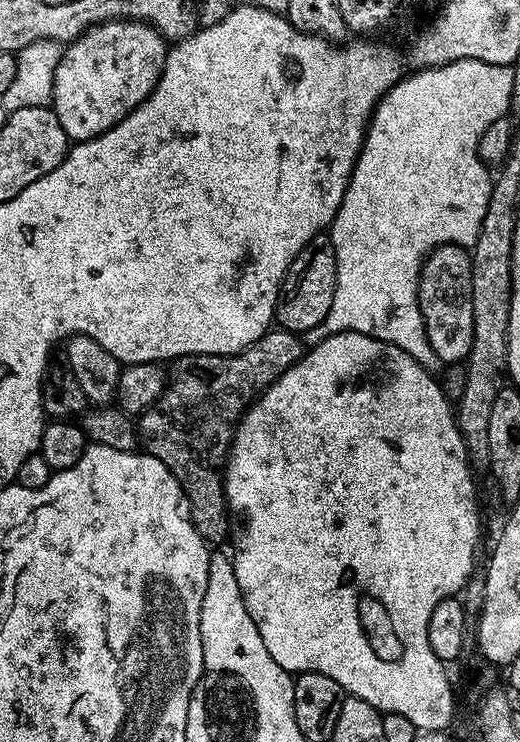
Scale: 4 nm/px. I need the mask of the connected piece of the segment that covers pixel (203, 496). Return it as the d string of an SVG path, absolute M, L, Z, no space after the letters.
M269 330L246 350L229 356L177 356L170 364L164 393L138 417L143 451L158 458L180 483L192 525L205 542L220 546L228 536L228 499L224 497L224 465L232 435L256 397L304 357L306 345L297 333Z

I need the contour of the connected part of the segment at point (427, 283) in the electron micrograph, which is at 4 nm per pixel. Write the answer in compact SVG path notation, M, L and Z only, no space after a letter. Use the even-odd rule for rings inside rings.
M441 244L435 248L420 268L418 282L418 306L422 314L422 322L426 330L426 338L430 342L430 350L438 354L441 365L456 366L467 361L470 350L474 346L474 302L470 274L472 273L472 258L469 249L460 248L457 244Z

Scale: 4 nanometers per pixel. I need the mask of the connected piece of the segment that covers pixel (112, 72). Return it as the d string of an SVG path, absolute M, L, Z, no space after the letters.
M108 20L104 24L96 24L67 45L58 62L58 70L54 70L50 107L58 122L62 122L62 130L66 130L69 141L92 140L129 116L160 81L168 49L164 37L142 20Z

